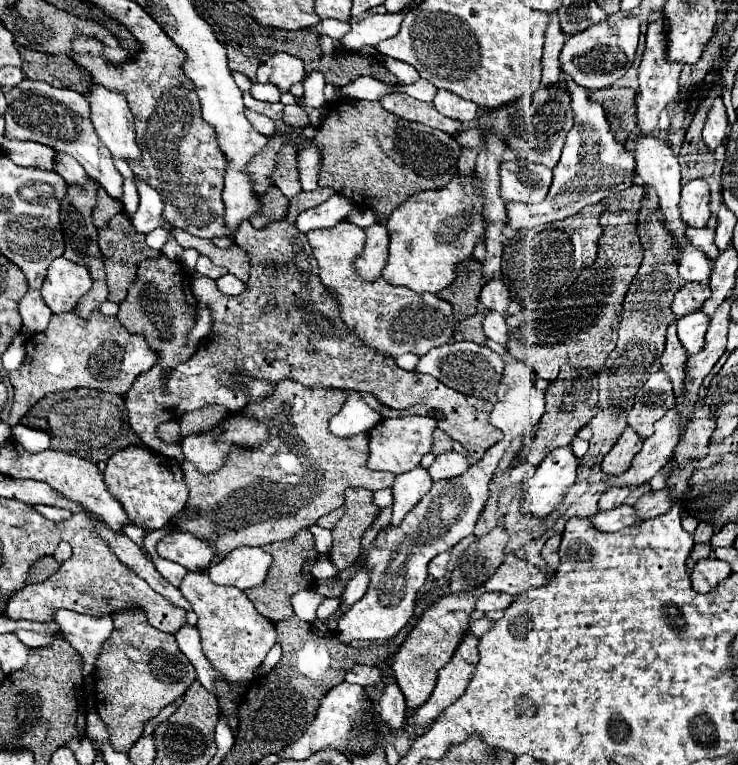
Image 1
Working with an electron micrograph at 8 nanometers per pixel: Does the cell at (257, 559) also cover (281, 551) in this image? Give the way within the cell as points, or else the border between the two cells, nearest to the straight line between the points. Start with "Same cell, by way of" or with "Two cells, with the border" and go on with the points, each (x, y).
Two cells, with the border (245, 591), (260, 586), (271, 570), (272, 555), (268, 554), (263, 547)

